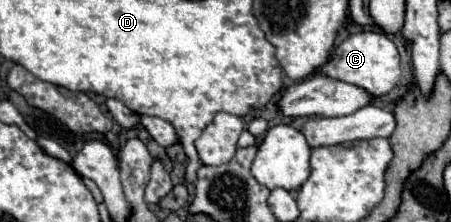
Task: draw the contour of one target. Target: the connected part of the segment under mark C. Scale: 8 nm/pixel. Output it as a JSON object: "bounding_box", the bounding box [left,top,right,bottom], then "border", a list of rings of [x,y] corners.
{"bounding_box":[314,31,402,95],"border":[[[360,31],[344,39],[336,49],[334,55],[314,71],[316,75],[330,75],[332,79],[340,79],[358,87],[364,87],[368,95],[386,95],[390,93],[402,79],[402,69],[400,69],[400,53],[394,45],[392,39],[388,39],[384,33],[376,31]]]}

